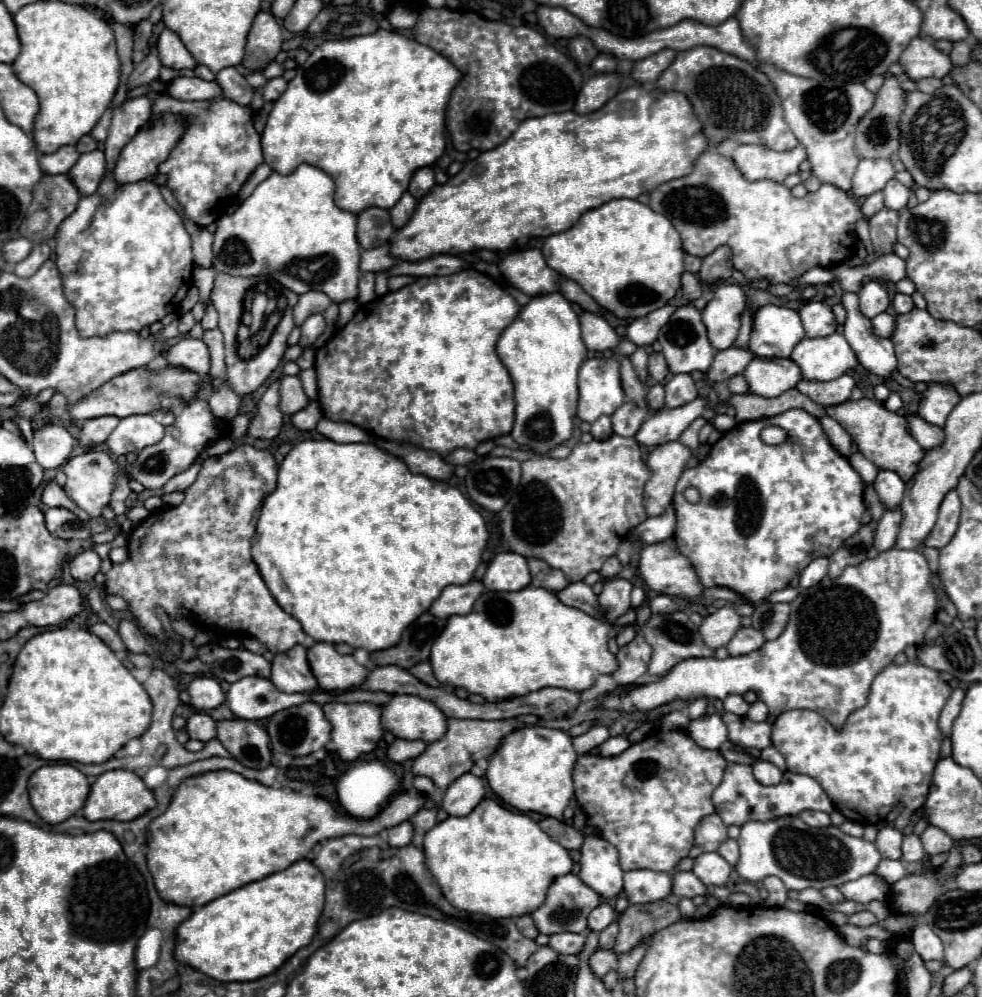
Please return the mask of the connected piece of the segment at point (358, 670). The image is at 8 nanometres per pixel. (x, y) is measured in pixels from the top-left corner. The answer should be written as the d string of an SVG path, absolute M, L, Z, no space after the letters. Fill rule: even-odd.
M314 643L308 649L308 661L312 667L314 677L318 679L318 685L322 691L346 691L346 689L356 689L360 687L366 677L370 675L370 669L366 665L360 665L354 655L340 655L336 653L334 645L330 643Z

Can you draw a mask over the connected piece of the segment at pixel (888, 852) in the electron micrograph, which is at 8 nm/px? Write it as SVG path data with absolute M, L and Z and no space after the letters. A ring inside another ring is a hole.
M884 827L878 831L876 847L882 857L886 859L900 859L902 857L902 831L896 827Z

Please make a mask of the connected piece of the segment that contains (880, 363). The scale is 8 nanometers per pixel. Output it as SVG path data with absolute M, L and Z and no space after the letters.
M844 293L842 305L848 313L844 323L844 337L854 349L858 361L880 377L890 377L896 369L894 345L890 339L880 339L872 333L872 323L858 309L858 293Z

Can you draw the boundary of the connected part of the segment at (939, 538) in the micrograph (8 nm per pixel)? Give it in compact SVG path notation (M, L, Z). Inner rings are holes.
M950 491L940 505L938 521L936 521L932 533L926 537L924 545L942 549L942 545L946 545L946 541L950 541L950 537L954 537L954 533L958 529L958 517L960 517L960 497L956 491Z

